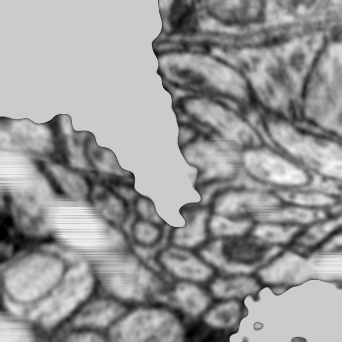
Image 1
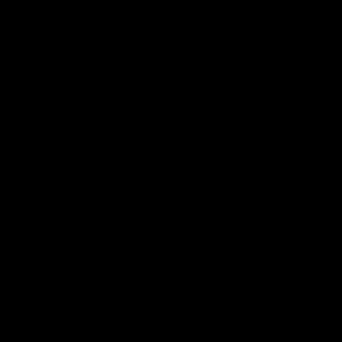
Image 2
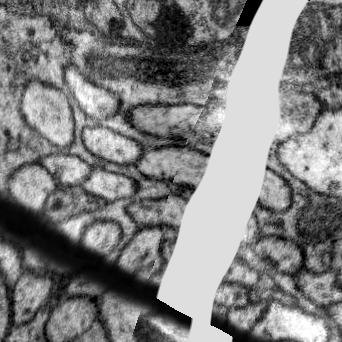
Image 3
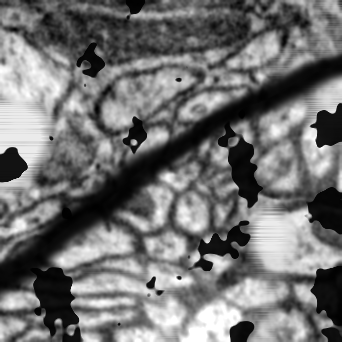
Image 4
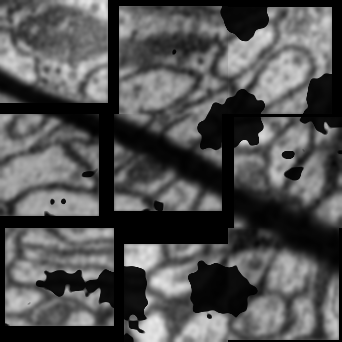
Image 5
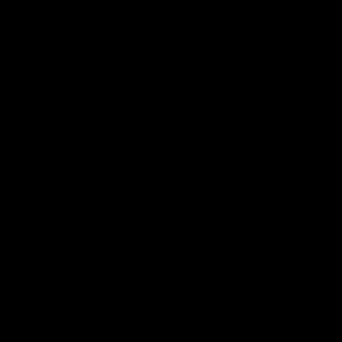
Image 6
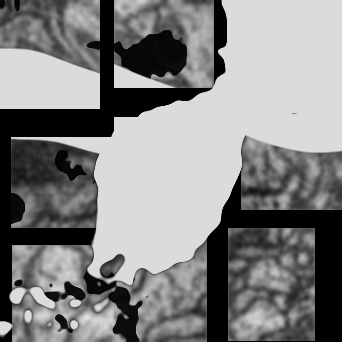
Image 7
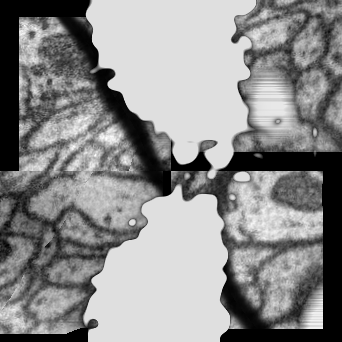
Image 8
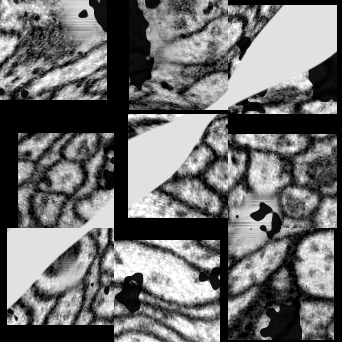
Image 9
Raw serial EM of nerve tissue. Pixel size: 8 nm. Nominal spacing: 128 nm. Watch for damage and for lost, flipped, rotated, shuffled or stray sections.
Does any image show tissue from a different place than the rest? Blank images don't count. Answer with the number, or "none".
7

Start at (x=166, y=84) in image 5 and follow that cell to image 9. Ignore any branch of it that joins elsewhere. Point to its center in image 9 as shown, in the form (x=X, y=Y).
(x=220, y=38)

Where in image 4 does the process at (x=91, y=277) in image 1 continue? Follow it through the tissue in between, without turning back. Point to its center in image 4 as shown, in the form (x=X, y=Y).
(x=306, y=244)

